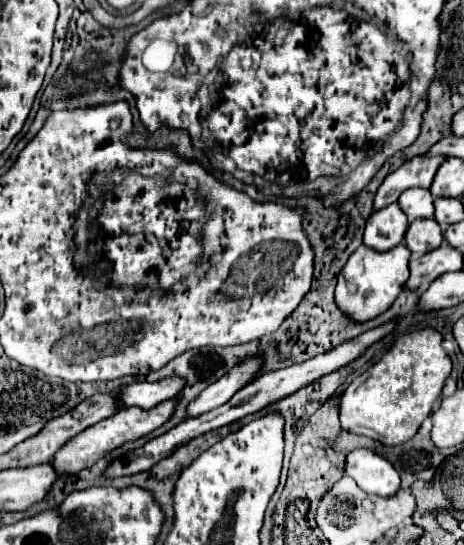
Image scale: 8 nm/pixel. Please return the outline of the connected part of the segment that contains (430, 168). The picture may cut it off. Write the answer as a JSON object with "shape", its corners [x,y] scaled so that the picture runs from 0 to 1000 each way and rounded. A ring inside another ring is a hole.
{"shape":[[[903,286],[873,297],[860,312],[838,319],[830,334],[817,341],[808,360],[808,385],[821,385],[856,371],[856,363],[881,345],[929,345],[938,319],[959,294],[963,286]]]}

